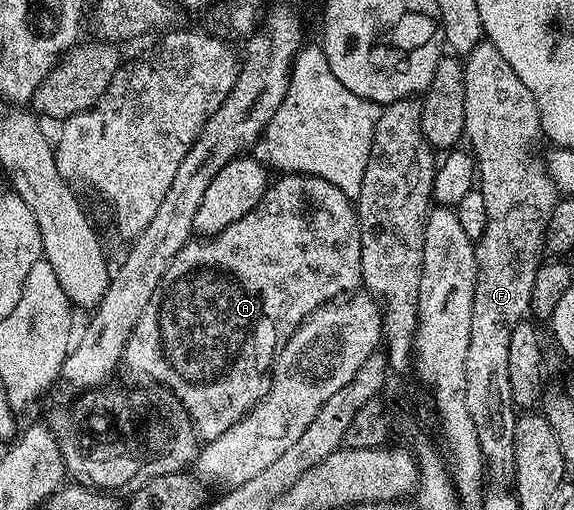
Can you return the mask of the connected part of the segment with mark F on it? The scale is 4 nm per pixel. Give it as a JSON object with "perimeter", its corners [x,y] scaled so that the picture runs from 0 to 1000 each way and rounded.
{"perimeter":[[[838,76],[826,100],[807,114],[812,155],[812,241],[808,269],[817,276],[819,298],[833,318],[833,369],[847,398],[847,453],[829,484],[829,561],[826,610],[819,618],[819,680],[812,688],[812,798],[833,845],[836,894],[859,945],[885,947],[895,935],[895,837],[902,804],[889,775],[889,655],[901,633],[922,620],[930,571],[930,539],[951,488],[951,459],[962,433],[962,416],[972,392],[969,361],[955,347],[955,333],[927,310],[934,282],[944,276],[941,220],[930,186],[916,163],[895,147],[895,131],[875,116],[868,92]]]}

